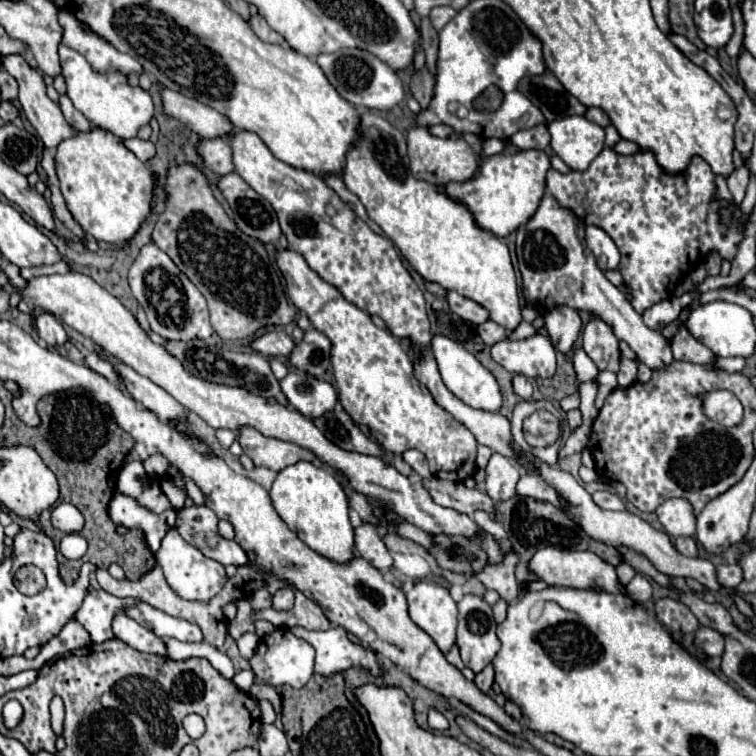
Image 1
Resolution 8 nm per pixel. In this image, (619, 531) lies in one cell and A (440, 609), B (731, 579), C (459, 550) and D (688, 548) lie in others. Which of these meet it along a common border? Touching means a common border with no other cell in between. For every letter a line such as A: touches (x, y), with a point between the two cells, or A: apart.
A: apart
B: touches (717, 576)
C: apart
D: touches (680, 552)

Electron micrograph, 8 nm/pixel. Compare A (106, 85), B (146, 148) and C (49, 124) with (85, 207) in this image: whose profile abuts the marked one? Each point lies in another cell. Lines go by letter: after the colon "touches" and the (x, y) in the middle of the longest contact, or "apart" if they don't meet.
A: touches (109, 132)
B: touches (132, 152)
C: touches (64, 140)

